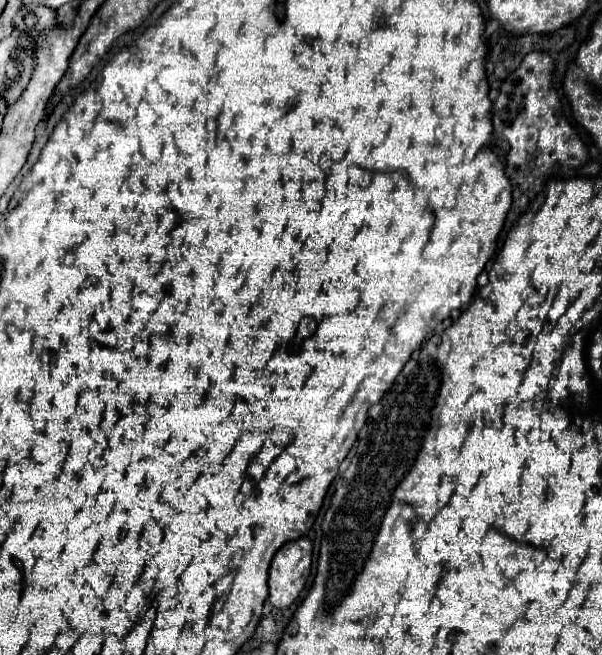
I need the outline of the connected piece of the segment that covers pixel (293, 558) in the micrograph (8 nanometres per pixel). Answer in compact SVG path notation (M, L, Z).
M299 537L275 553L269 569L269 601L275 607L289 607L303 591L311 573L311 551L311 541Z

